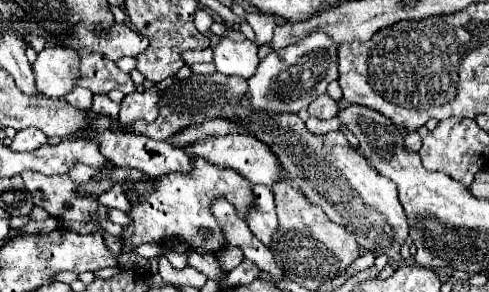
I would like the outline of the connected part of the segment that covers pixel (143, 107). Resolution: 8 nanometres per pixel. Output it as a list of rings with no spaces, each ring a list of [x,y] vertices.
[[[148,88],[146,92],[128,94],[122,100],[122,108],[120,108],[118,118],[122,124],[132,124],[138,118],[152,122],[158,116],[158,102],[160,102],[158,88]]]

